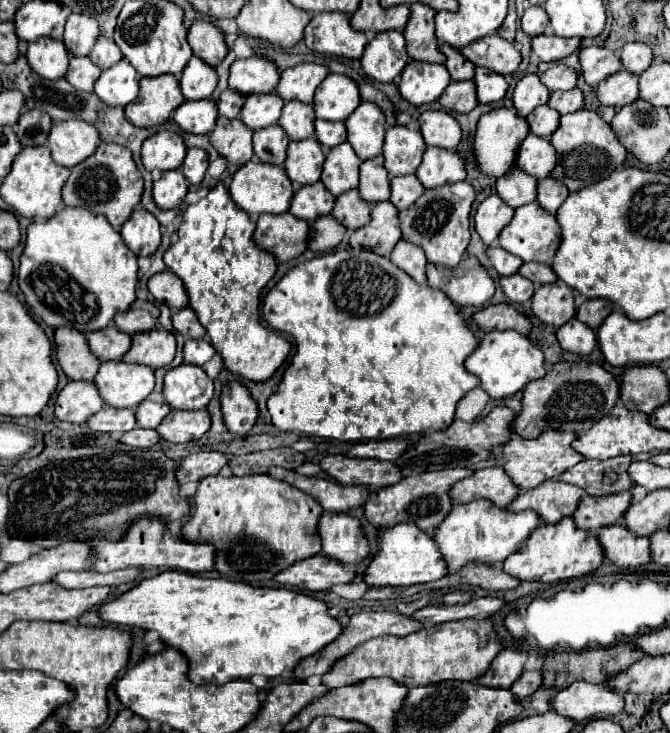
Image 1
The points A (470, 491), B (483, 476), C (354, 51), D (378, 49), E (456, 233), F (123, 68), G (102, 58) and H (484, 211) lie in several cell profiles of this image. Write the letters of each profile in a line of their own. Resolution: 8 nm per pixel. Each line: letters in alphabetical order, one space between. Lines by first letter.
A B
C
D
E
F
G
H

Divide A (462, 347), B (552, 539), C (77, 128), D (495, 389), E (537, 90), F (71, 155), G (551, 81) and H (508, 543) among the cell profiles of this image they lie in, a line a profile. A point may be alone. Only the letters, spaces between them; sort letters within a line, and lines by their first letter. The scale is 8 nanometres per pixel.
A
B
C F
D
E
G
H

